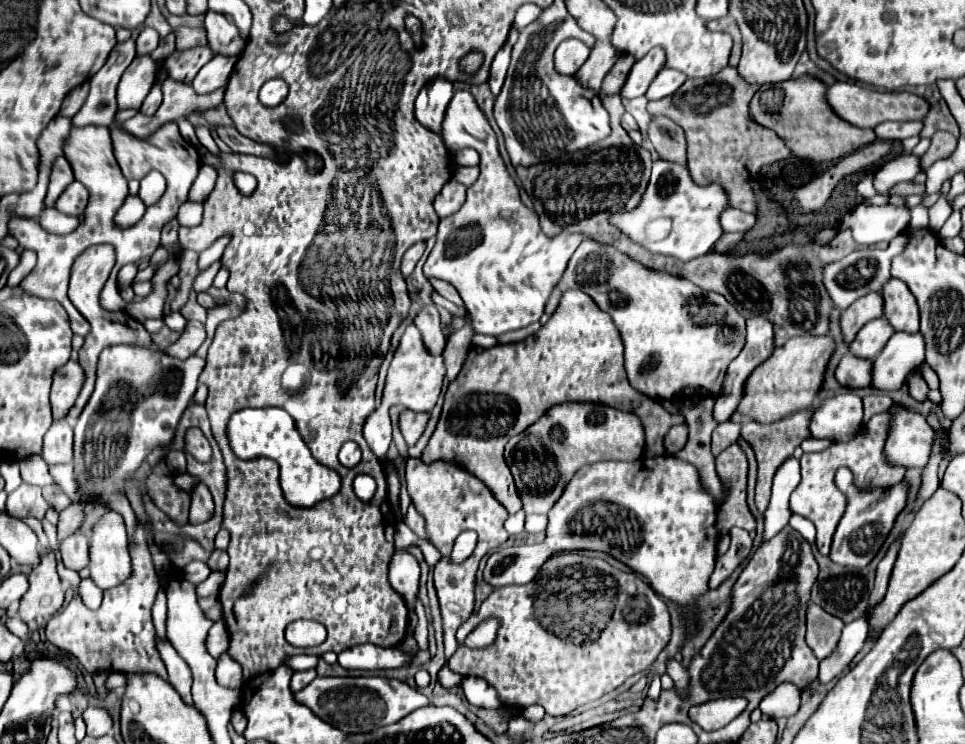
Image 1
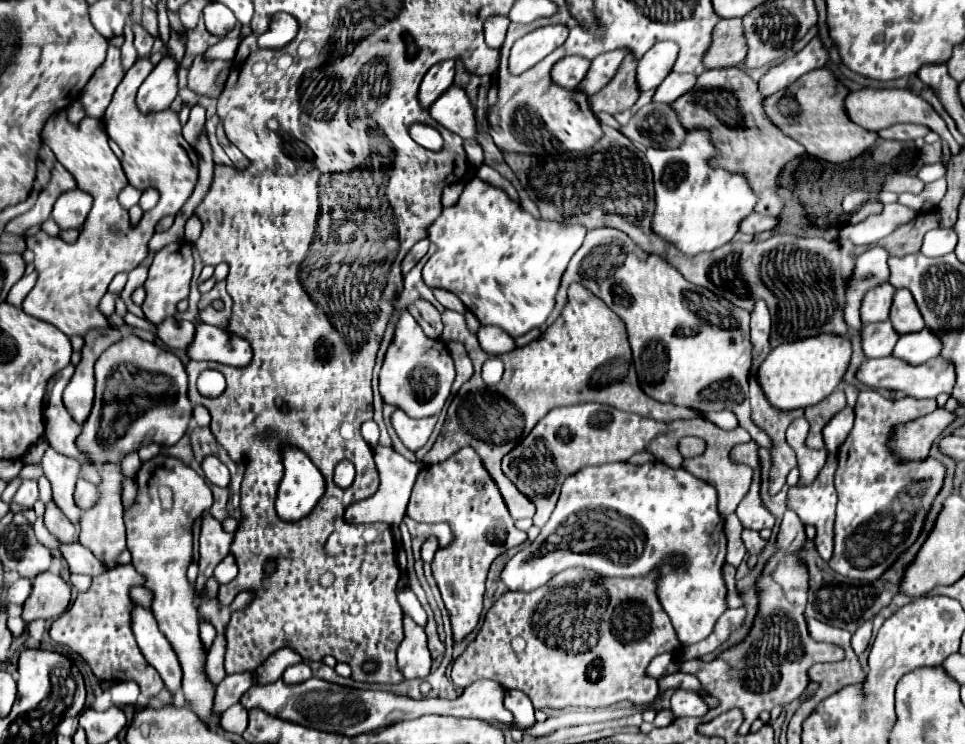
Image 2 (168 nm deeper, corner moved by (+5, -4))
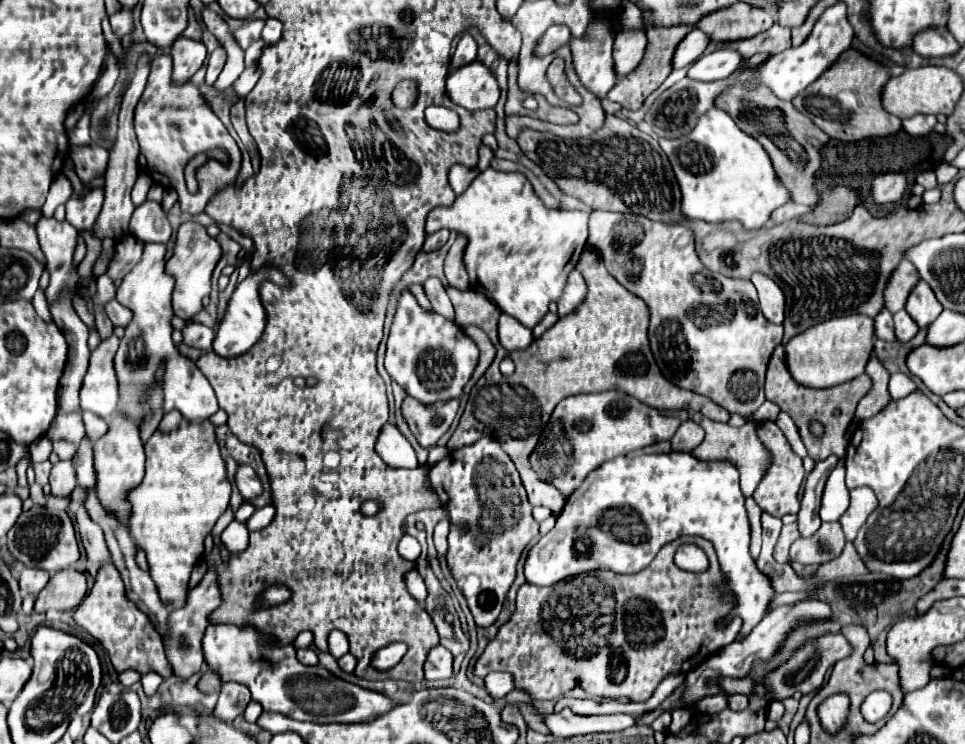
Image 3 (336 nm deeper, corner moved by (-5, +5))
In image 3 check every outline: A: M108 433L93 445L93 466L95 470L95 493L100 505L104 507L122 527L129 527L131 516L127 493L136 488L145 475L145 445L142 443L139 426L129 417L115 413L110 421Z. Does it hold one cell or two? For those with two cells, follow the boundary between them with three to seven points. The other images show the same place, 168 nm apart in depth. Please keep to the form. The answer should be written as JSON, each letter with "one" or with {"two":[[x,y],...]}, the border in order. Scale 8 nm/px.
{"A":"one"}

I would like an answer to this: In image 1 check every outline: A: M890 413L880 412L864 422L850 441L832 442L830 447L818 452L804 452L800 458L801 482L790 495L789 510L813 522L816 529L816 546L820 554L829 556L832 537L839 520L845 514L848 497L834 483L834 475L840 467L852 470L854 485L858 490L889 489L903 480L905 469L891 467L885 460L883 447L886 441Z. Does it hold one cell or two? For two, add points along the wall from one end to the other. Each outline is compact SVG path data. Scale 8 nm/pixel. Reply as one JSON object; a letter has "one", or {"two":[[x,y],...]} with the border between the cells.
{"A":"one"}

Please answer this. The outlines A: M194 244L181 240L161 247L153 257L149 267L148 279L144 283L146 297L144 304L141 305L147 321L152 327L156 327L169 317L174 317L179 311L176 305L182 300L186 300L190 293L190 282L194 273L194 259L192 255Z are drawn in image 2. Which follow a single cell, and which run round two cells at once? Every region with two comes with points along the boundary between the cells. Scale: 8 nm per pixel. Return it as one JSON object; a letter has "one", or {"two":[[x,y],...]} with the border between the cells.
{"A":"one"}

